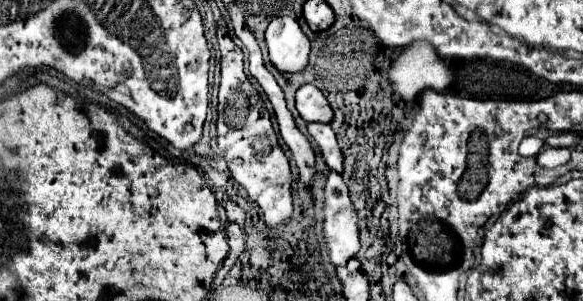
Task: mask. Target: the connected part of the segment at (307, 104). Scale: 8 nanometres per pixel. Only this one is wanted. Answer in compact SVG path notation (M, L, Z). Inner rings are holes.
M303 85L297 91L297 111L307 123L331 123L333 109L315 85Z

